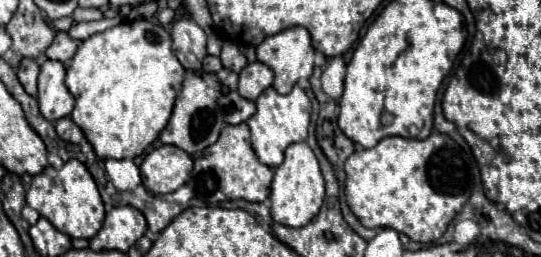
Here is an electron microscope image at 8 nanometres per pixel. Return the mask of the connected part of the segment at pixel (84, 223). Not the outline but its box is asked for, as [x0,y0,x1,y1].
[27,159,105,239]

